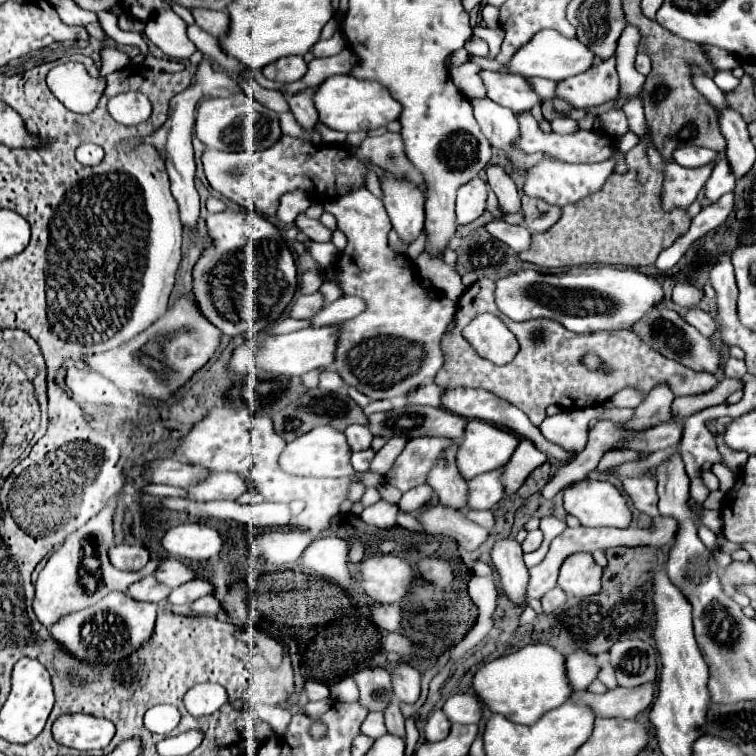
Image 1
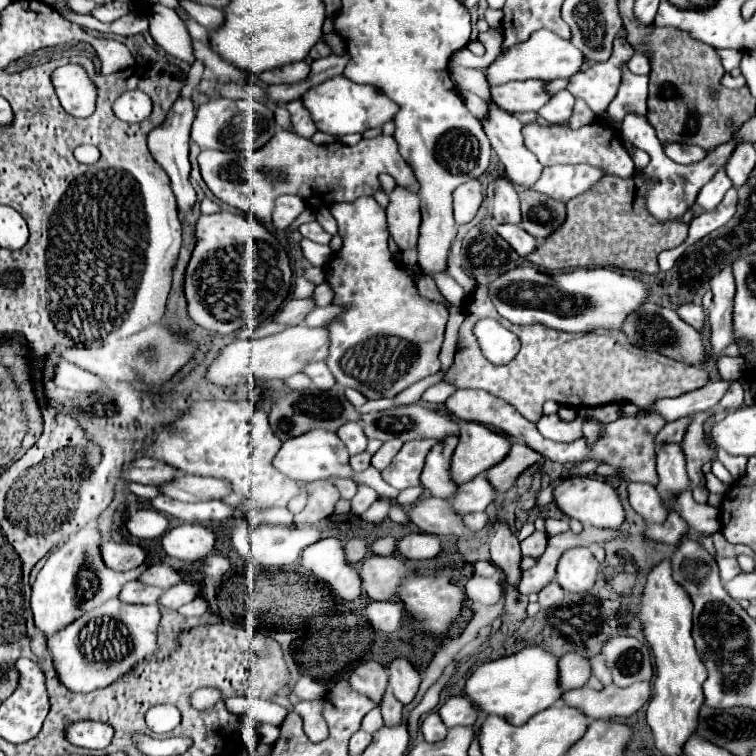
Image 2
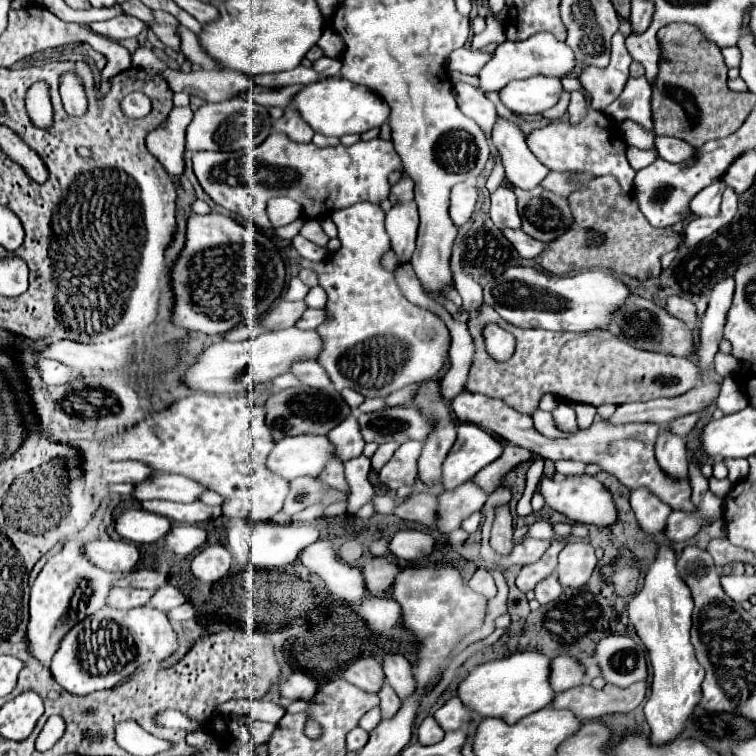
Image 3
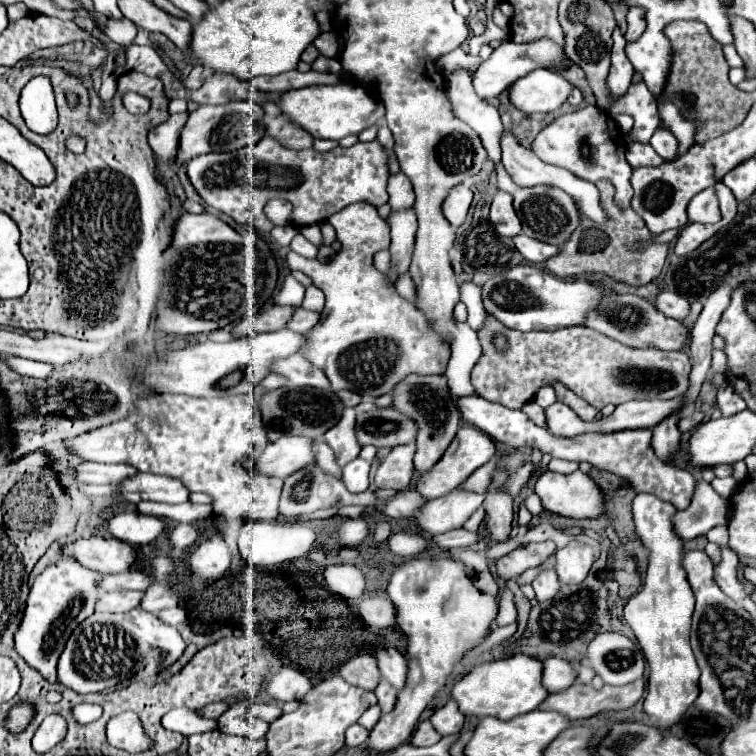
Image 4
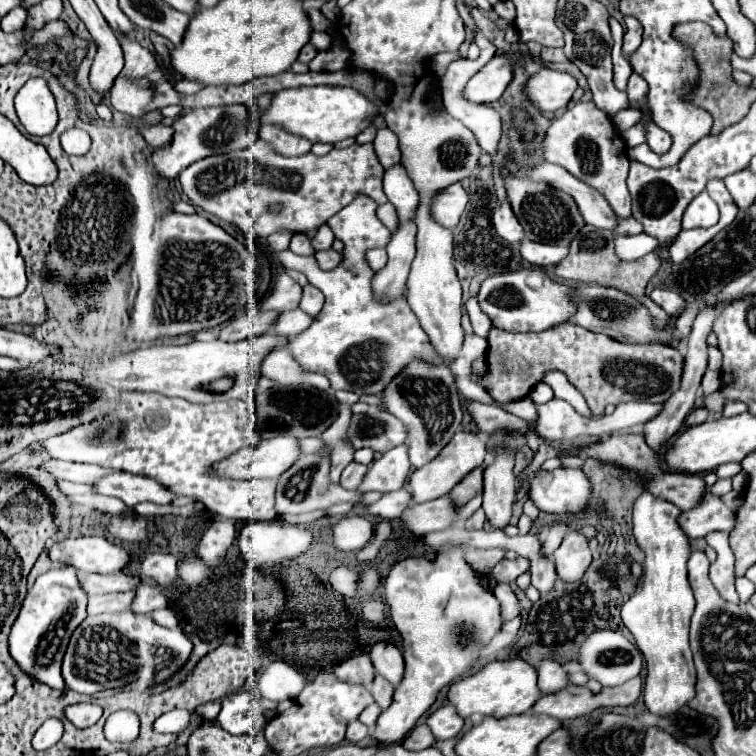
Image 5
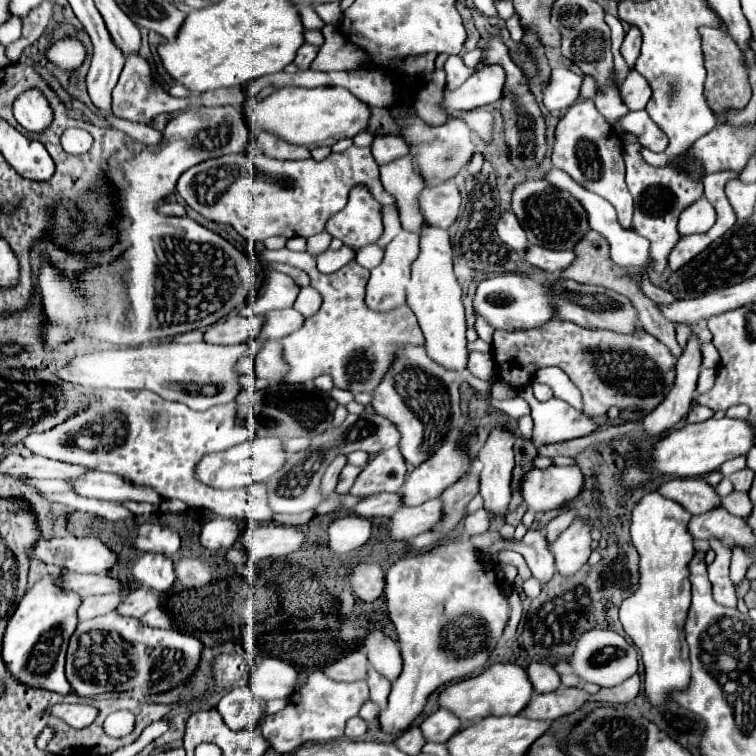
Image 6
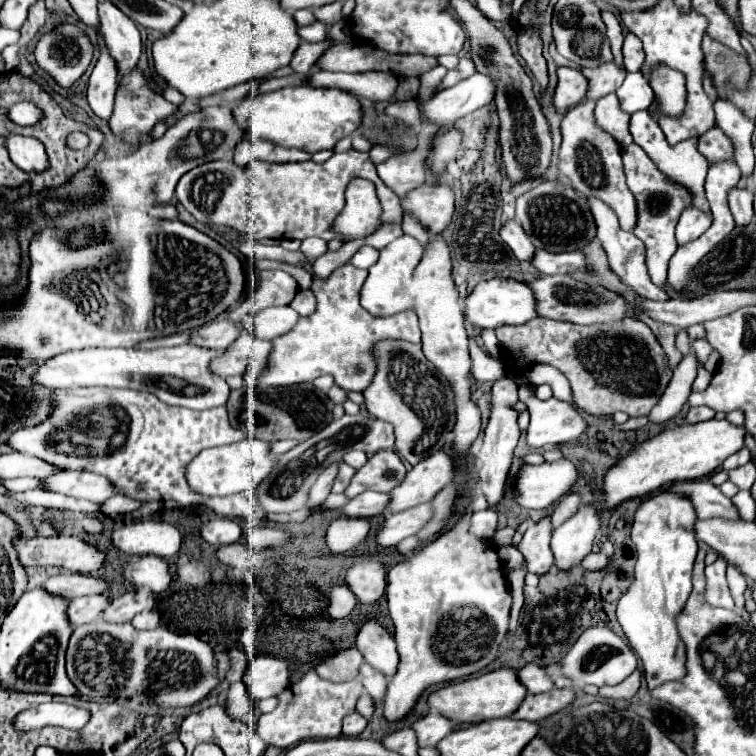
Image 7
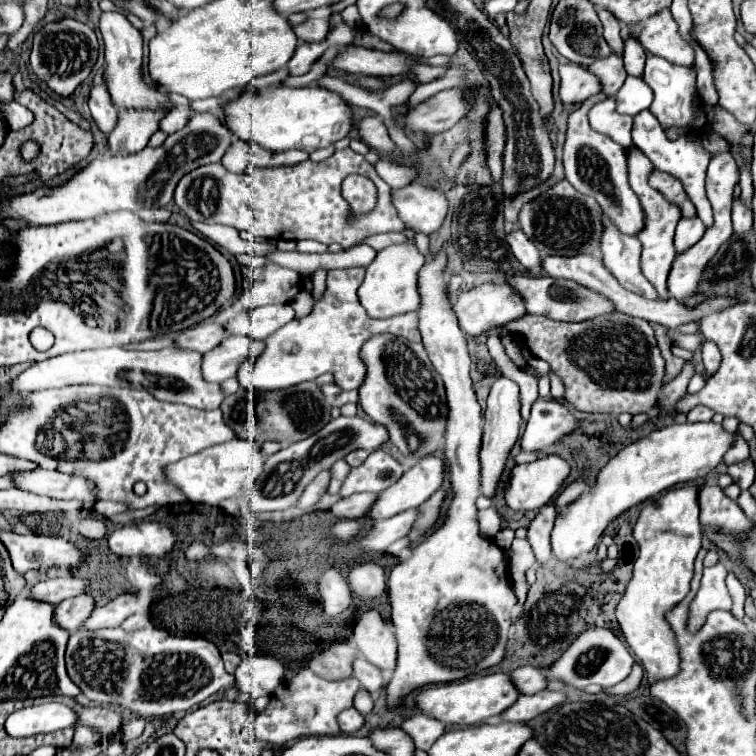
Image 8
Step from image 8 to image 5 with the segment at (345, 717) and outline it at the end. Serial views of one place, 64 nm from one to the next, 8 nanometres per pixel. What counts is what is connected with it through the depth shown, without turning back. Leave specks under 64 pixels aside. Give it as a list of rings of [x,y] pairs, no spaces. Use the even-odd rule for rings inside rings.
[[[354,720],[352,724],[348,724],[348,730],[346,730],[346,740],[352,742],[352,744],[358,744],[360,740],[364,740],[368,736],[368,728],[360,722],[360,720]]]

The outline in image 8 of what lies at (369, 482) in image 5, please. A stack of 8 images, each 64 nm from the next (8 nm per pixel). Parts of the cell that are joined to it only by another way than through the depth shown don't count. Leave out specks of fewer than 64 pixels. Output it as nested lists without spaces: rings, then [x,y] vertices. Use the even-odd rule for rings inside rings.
[[[376,450],[366,458],[362,466],[352,468],[340,490],[340,496],[346,498],[356,492],[382,492],[390,488],[394,482],[398,482],[402,474],[404,468],[392,454]]]

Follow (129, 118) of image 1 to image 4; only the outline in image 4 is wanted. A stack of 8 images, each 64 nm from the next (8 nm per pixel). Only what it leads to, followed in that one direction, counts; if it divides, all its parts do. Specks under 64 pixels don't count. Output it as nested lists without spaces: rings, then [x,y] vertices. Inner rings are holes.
[[[124,94],[124,98],[122,98],[122,102],[124,102],[124,106],[126,106],[126,110],[130,112],[130,114],[144,114],[148,108],[146,108],[146,104],[142,104],[142,102],[146,102],[148,98],[146,96],[140,96],[140,94]]]

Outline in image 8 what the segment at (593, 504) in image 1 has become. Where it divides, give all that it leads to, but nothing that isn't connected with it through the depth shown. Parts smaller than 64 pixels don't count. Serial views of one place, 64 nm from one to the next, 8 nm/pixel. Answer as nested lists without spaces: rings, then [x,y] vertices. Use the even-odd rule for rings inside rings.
[[[560,456],[518,464],[510,474],[506,502],[514,510],[540,510],[562,490],[568,476],[570,464]]]

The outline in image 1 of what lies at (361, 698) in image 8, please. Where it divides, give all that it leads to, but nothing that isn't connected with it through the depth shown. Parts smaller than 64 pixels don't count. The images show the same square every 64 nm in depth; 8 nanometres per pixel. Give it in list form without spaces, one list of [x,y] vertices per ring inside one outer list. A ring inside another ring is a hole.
[[[370,712],[368,718],[362,724],[362,734],[368,734],[370,738],[380,738],[386,734],[386,726],[384,726],[384,716],[378,712]]]

